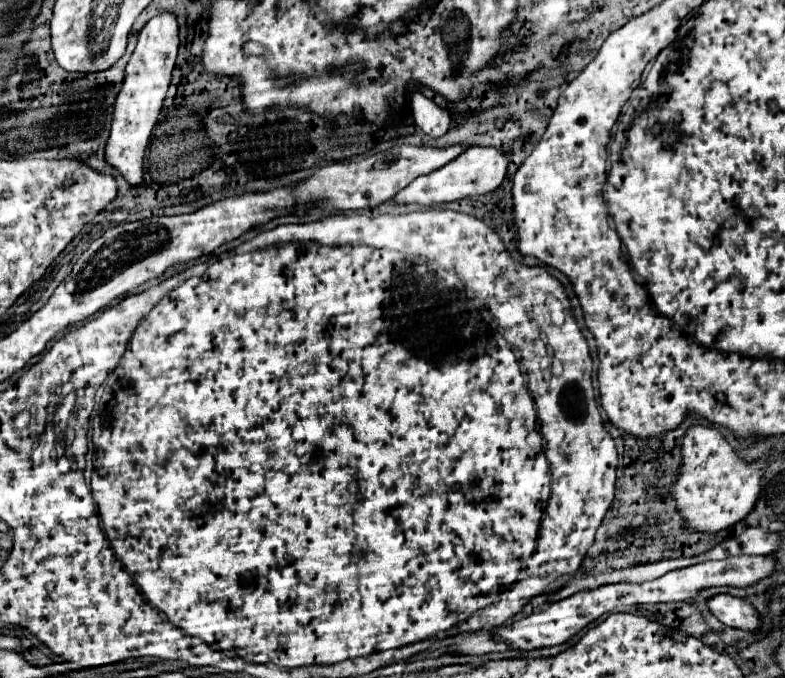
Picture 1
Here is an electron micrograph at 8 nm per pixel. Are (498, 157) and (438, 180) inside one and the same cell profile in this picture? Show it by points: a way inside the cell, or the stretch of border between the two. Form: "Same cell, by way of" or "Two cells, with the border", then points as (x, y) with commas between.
Same cell, by way of (467, 168)

